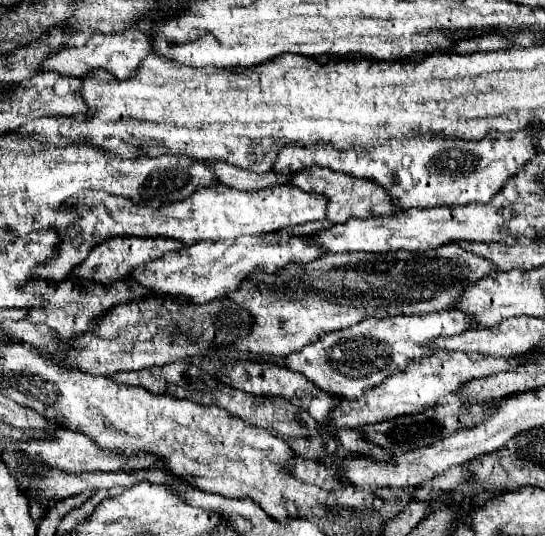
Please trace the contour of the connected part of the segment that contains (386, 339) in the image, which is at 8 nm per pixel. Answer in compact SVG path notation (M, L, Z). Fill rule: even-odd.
M445 310L445 312L429 312L415 316L387 316L373 318L367 316L359 324L351 328L343 328L331 334L321 336L317 342L307 344L303 350L293 352L285 358L285 364L291 370L305 374L313 384L329 394L337 394L341 398L355 400L369 386L377 386L377 382L385 382L389 374L397 374L405 362L413 358L425 358L431 352L439 352L429 348L429 342L437 336L453 336L461 334L475 326L475 318L471 314L463 314L461 310Z

